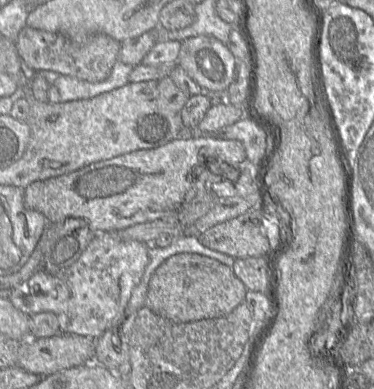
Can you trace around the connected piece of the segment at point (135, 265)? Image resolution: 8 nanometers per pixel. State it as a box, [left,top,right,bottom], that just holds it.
[57,232,149,339]

